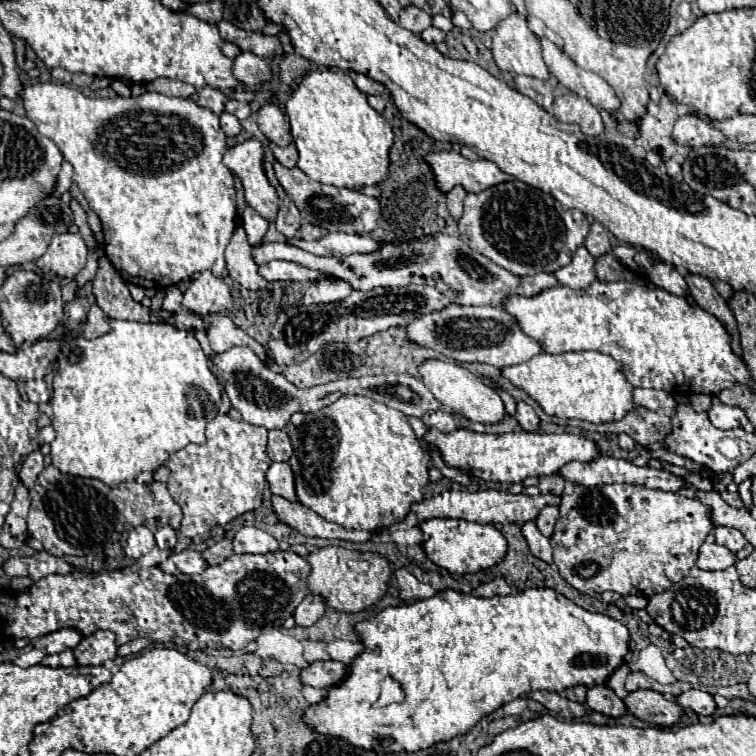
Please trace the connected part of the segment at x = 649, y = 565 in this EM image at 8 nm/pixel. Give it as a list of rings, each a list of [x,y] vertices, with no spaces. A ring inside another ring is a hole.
[[[611,483],[597,487],[575,485],[575,491],[571,495],[563,495],[559,509],[561,515],[551,535],[553,563],[557,565],[561,577],[581,593],[615,591],[623,597],[651,597],[667,591],[673,587],[673,583],[679,583],[685,575],[689,575],[691,567],[695,567],[699,547],[715,529],[715,523],[711,519],[713,511],[709,511],[709,507],[705,507],[705,503],[699,499],[629,483]]]

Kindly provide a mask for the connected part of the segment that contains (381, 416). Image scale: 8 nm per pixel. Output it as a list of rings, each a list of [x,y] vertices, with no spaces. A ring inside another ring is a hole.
[[[341,395],[333,405],[307,413],[299,427],[299,437],[301,445],[289,461],[295,473],[297,499],[327,521],[347,529],[375,531],[377,527],[389,527],[401,521],[409,513],[411,503],[421,501],[425,495],[431,459],[409,427],[407,417],[401,411],[385,407],[385,403],[363,395]]]

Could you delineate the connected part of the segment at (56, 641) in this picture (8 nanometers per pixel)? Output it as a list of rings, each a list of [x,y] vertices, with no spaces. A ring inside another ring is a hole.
[[[63,627],[61,631],[53,631],[49,635],[43,635],[33,641],[37,649],[41,649],[45,655],[61,653],[65,649],[75,649],[81,643],[83,635],[79,631],[73,631],[73,627]]]

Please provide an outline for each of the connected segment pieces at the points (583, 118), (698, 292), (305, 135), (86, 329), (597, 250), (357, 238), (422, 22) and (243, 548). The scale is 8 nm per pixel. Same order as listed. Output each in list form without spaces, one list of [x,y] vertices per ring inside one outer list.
[[[575,93],[555,97],[553,115],[563,123],[577,123],[585,135],[597,137],[603,133],[603,121],[599,109],[593,107],[585,97],[579,97]]]
[[[687,273],[685,281],[689,285],[689,295],[695,299],[695,303],[705,309],[707,313],[715,315],[717,319],[721,319],[725,323],[725,327],[729,329],[729,333],[733,335],[733,351],[741,355],[741,345],[739,345],[739,333],[737,333],[737,323],[735,317],[731,313],[731,309],[727,307],[727,301],[715,291],[715,287],[711,285],[711,281],[707,277]]]
[[[311,71],[287,101],[291,135],[299,151],[297,167],[319,183],[361,189],[381,185],[389,175],[391,125],[365,101],[343,71]]]
[[[93,305],[89,309],[87,321],[79,327],[79,331],[75,335],[83,335],[83,337],[89,337],[91,339],[91,337],[99,337],[99,335],[103,335],[107,331],[109,331],[109,325],[105,321],[105,313],[97,305]]]
[[[593,221],[591,223],[591,231],[585,239],[585,247],[589,249],[589,253],[593,257],[601,257],[601,255],[607,255],[611,251],[610,234],[601,223]]]
[[[327,233],[319,241],[305,241],[299,237],[289,239],[287,243],[297,245],[313,255],[331,257],[331,255],[353,255],[353,253],[373,253],[381,249],[387,241],[371,239],[369,235],[357,235],[357,233]]]
[[[409,5],[409,7],[405,7],[405,9],[401,11],[399,25],[405,27],[405,29],[409,29],[409,31],[413,31],[415,35],[419,35],[419,33],[425,31],[427,27],[431,27],[431,17],[429,17],[425,11],[421,11],[419,7]]]
[[[241,527],[233,537],[235,553],[273,553],[279,551],[279,543],[273,535],[257,529],[257,527]]]

